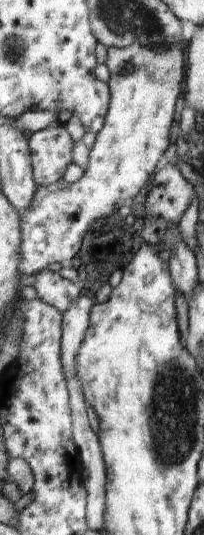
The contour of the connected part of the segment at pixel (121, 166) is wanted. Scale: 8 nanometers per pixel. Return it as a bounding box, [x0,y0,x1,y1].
[18,44,187,282]

